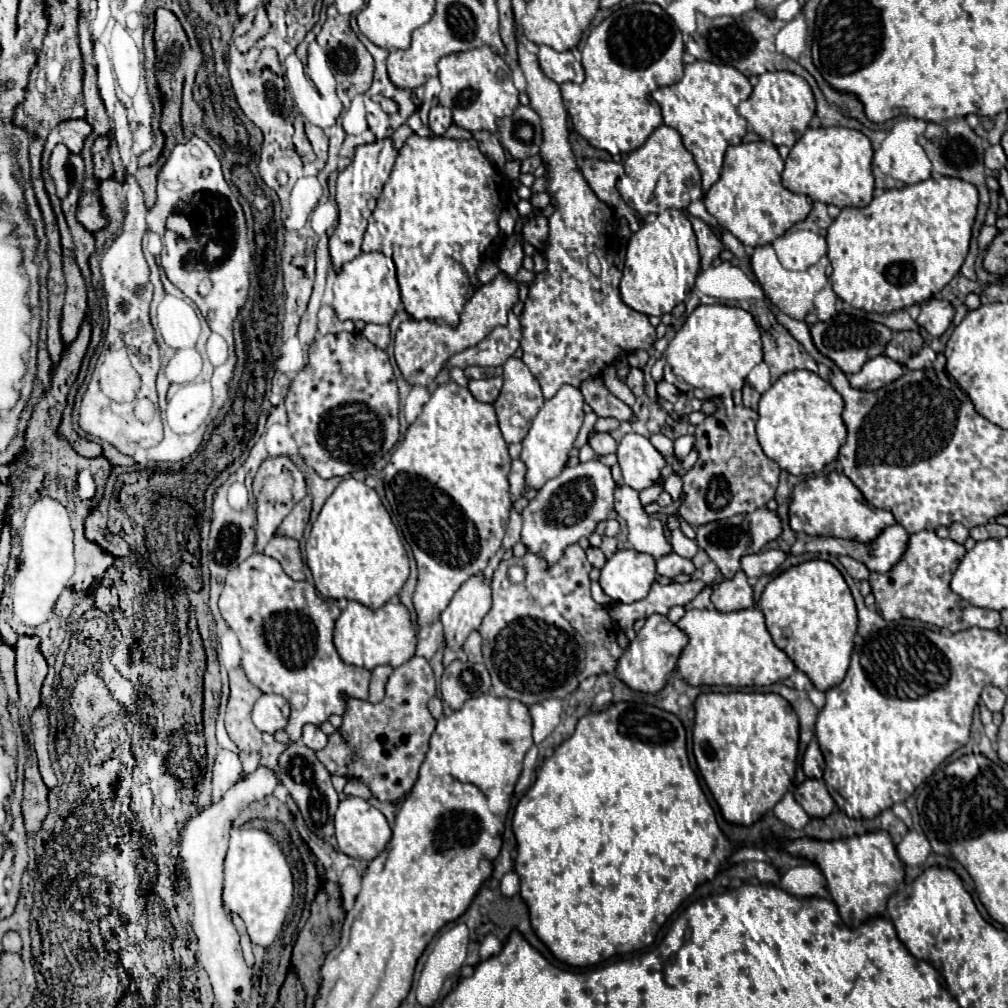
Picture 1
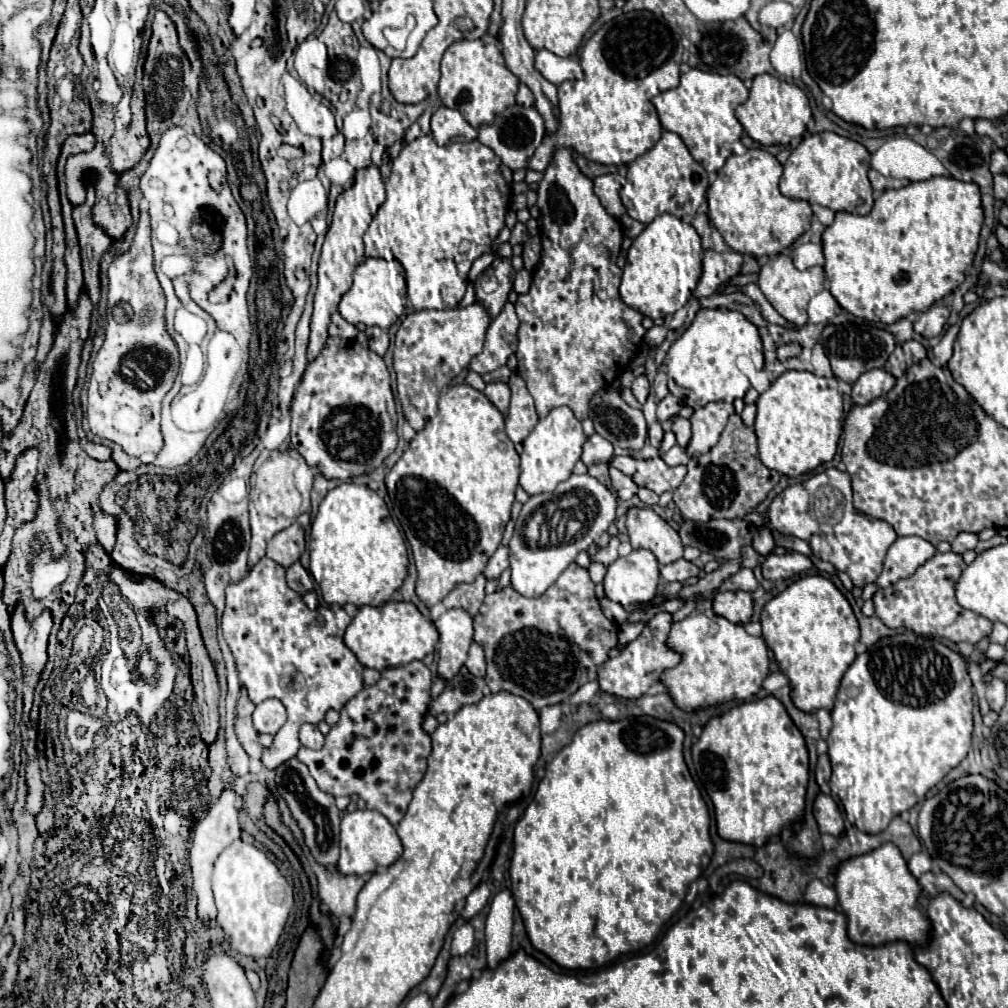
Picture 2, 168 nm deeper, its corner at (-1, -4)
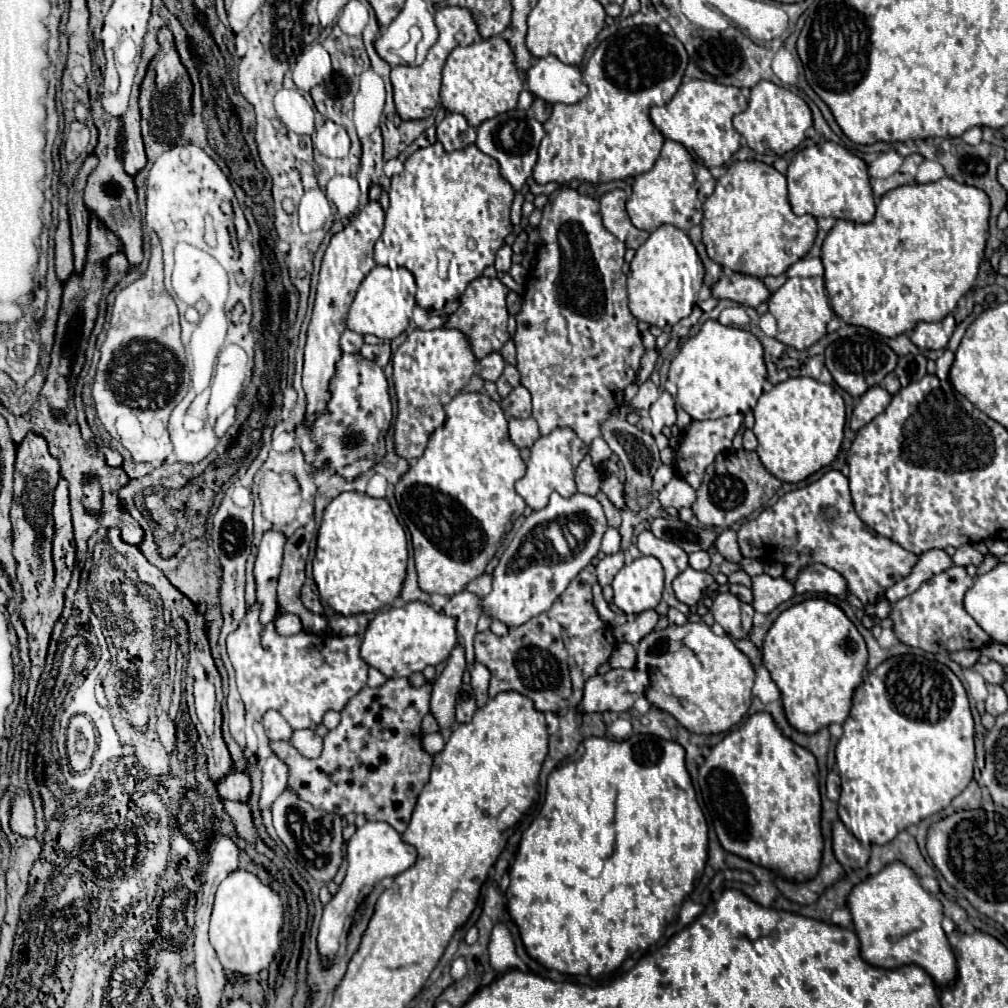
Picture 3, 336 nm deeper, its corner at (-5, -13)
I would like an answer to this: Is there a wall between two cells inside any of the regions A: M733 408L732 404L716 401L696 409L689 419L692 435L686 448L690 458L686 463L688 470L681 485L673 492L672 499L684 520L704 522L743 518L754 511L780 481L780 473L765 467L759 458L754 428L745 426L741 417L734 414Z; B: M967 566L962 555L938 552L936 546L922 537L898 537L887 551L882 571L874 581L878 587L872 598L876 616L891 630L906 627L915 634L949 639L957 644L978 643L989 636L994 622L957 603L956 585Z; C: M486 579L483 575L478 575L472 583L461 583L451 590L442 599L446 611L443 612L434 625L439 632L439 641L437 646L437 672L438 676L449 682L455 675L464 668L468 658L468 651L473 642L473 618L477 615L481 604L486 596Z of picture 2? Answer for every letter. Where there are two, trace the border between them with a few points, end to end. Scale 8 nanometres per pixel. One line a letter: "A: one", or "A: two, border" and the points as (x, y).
A: two, border (733, 414), (727, 419), (716, 443), (703, 454), (690, 458)
B: two, border (937, 551), (909, 576), (900, 578), (888, 586), (878, 589)
C: two, border (446, 610), (462, 608), (472, 618)

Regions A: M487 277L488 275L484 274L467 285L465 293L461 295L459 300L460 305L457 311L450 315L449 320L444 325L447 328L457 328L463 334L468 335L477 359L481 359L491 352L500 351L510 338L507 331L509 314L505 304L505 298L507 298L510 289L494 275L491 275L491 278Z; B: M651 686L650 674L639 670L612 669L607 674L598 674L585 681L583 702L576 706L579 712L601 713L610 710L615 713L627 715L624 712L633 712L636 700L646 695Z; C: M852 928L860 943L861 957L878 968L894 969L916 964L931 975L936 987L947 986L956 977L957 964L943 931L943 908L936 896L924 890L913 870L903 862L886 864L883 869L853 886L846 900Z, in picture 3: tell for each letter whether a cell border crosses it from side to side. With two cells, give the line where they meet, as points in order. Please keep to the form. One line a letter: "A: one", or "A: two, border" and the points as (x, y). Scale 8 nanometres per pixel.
A: one
B: one
C: one

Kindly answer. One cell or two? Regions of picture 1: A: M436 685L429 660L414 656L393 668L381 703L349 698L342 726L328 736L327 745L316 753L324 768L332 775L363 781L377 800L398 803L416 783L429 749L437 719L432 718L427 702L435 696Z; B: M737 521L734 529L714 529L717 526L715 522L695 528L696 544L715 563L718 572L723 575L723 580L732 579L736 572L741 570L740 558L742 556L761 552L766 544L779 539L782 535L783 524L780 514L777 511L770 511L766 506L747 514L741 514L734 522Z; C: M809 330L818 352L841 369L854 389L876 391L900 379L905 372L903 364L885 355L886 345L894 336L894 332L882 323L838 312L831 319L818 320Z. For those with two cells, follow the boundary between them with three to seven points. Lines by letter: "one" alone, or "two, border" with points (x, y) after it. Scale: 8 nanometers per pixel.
A: one
B: one
C: two, border (884, 354), (878, 354), (870, 358), (857, 371), (847, 376)

